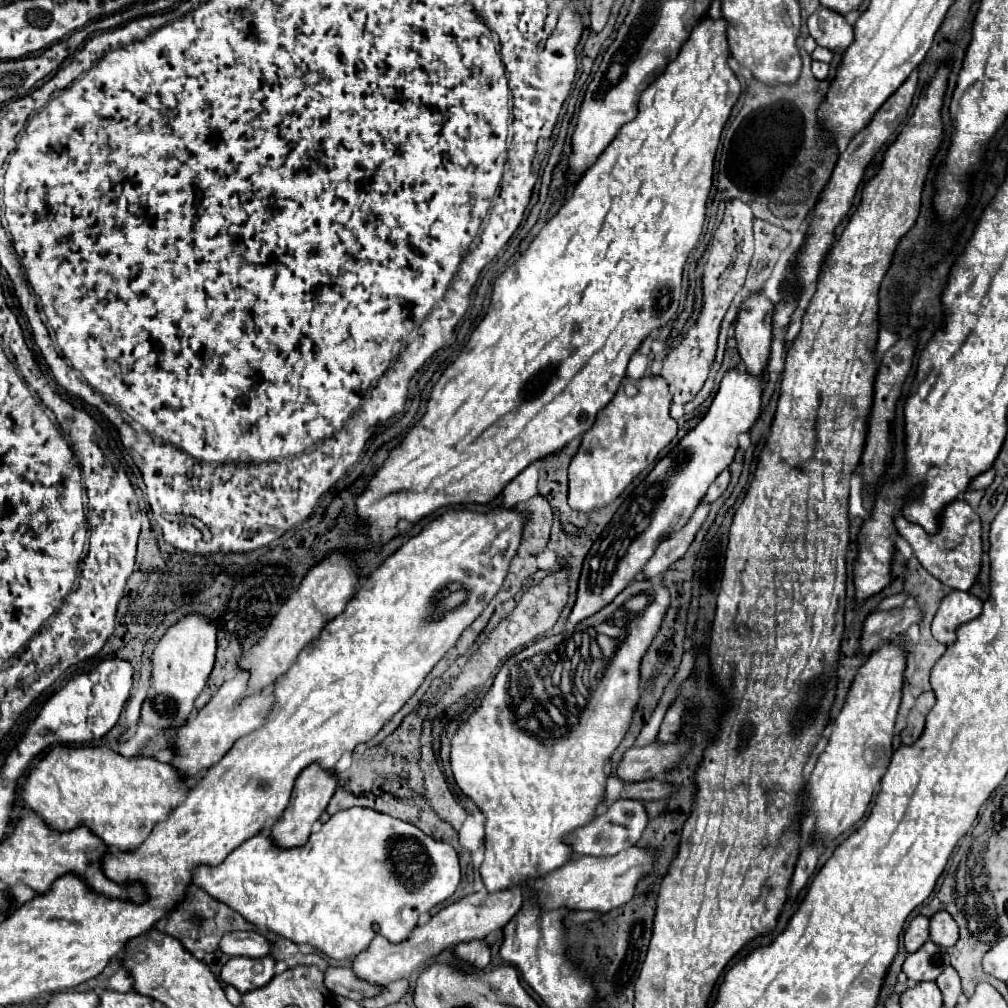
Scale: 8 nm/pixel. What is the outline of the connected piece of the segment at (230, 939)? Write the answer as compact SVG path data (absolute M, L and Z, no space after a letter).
M232 931L222 937L220 947L222 953L234 957L234 955L244 955L244 957L264 957L270 955L270 943L266 937L262 937L256 931Z

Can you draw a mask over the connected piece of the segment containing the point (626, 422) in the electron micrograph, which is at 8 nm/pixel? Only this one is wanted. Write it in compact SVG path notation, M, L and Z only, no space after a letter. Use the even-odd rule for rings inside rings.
M646 375L642 379L624 377L616 397L600 413L592 429L582 435L582 443L570 463L568 503L576 511L592 511L612 503L676 435L676 421L670 417L670 387L662 377ZM632 383L638 393L626 395L624 387Z

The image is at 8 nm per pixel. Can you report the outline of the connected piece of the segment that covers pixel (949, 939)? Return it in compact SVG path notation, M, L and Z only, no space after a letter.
M938 911L930 917L930 941L940 947L952 947L958 941L958 925L950 913Z

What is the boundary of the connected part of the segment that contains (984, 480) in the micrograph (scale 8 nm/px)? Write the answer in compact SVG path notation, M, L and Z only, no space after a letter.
M990 469L990 471L986 471L986 473L982 473L982 475L978 475L978 477L974 477L972 479L972 489L986 489L992 481L994 481L994 469Z

